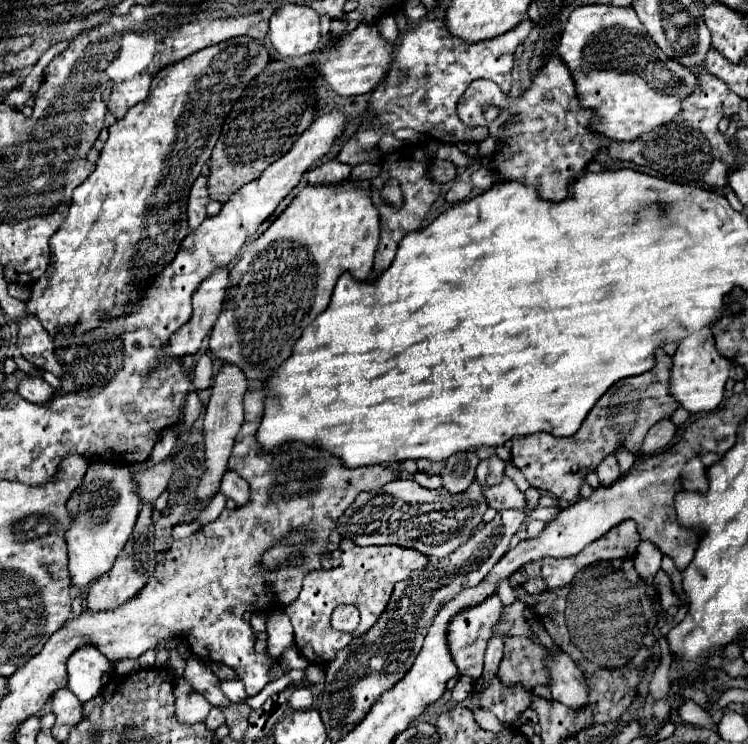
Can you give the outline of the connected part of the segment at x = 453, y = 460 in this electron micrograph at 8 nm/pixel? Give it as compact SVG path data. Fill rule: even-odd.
M459 452L449 456L445 468L441 470L443 488L451 494L465 492L475 480L477 464L479 464L479 458L475 452Z

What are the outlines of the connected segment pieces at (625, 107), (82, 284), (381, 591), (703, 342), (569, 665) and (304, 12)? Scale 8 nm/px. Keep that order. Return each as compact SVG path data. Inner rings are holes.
M579 6L571 12L565 32L559 42L559 58L569 68L575 80L575 92L581 102L581 108L593 110L593 118L589 128L597 134L603 134L611 140L635 140L641 134L667 124L681 110L681 100L685 98L685 88L695 88L697 78L675 60L669 60L657 44L653 44L651 36L645 32L645 26L633 12L633 8L619 6Z
M247 36L241 38L233 38L233 40L225 40L217 46L209 46L203 48L201 52L195 52L193 56L187 56L185 60L171 64L169 68L163 68L151 84L149 96L145 102L135 104L127 116L123 120L119 120L117 124L109 126L109 140L105 142L105 148L97 160L97 168L95 172L73 192L73 200L69 204L69 214L65 218L65 222L59 226L59 230L51 236L49 246L51 246L51 264L49 270L45 272L37 282L31 285L31 298L27 300L27 314L37 316L39 322L43 324L43 328L47 330L47 334L51 338L55 338L57 334L63 334L67 338L71 336L81 336L87 334L89 330L99 328L99 322L103 320L115 320L115 318L123 318L127 316L127 304L139 304L143 290L147 288L147 284L151 284L163 270L165 266L169 266L173 262L173 258L179 252L179 246L183 242L183 238L189 234L189 226L187 226L187 200L189 200L189 190L193 186L193 182L199 178L199 174L203 172L203 166L207 164L207 160L211 158L211 152L215 148L215 142L221 134L221 126L225 122L225 116L229 114L231 106L235 104L235 100L241 96L241 92L245 90L245 86L249 84L249 80L253 80L253 76L257 76L257 72L265 70L269 64L269 52L263 44L259 44L257 40L249 40Z
M351 540L341 542L341 558L343 564L333 570L309 572L303 580L299 598L291 606L284 608L285 614L291 618L291 624L295 628L299 652L307 660L313 660L317 664L321 662L327 664L341 648L345 648L351 642L351 638L361 636L361 632L367 632L367 628L373 626L377 622L377 616L381 616L381 612L385 610L385 604L389 602L389 596L393 592L393 584L409 576L413 568L421 568L423 564L427 564L427 556L421 556L421 552L411 552L411 548L397 546L361 548ZM339 604L355 604L359 608L361 624L355 632L339 632L331 628L331 612Z
M709 328L693 332L685 340L679 342L677 354L673 356L673 376L671 376L671 392L673 398L679 400L679 404L689 410L691 414L697 412L711 412L723 402L725 394L725 382L729 378L729 366L731 362L725 360L717 348L715 338L709 332Z
M549 652L545 660L551 676L551 694L553 700L565 704L567 708L583 710L587 700L587 680L577 664L563 652Z
M285 4L271 16L269 40L281 56L307 56L321 44L319 14L309 6Z

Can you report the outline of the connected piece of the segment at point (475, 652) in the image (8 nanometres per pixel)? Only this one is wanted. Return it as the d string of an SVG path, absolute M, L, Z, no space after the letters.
M489 596L489 600L485 600L485 604L477 604L477 608L467 608L467 610L459 612L455 616L455 620L449 624L449 634L447 634L449 650L459 668L459 674L467 674L473 680L481 678L485 648L487 648L489 638L495 632L497 622L501 620L501 614L503 614L503 604L501 604L499 596Z

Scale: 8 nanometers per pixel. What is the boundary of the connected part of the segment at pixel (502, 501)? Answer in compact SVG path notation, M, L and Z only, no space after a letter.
M503 476L501 484L485 488L483 496L487 500L487 504L495 510L507 510L507 508L517 508L517 510L525 510L525 494L515 486L515 482L507 476Z

